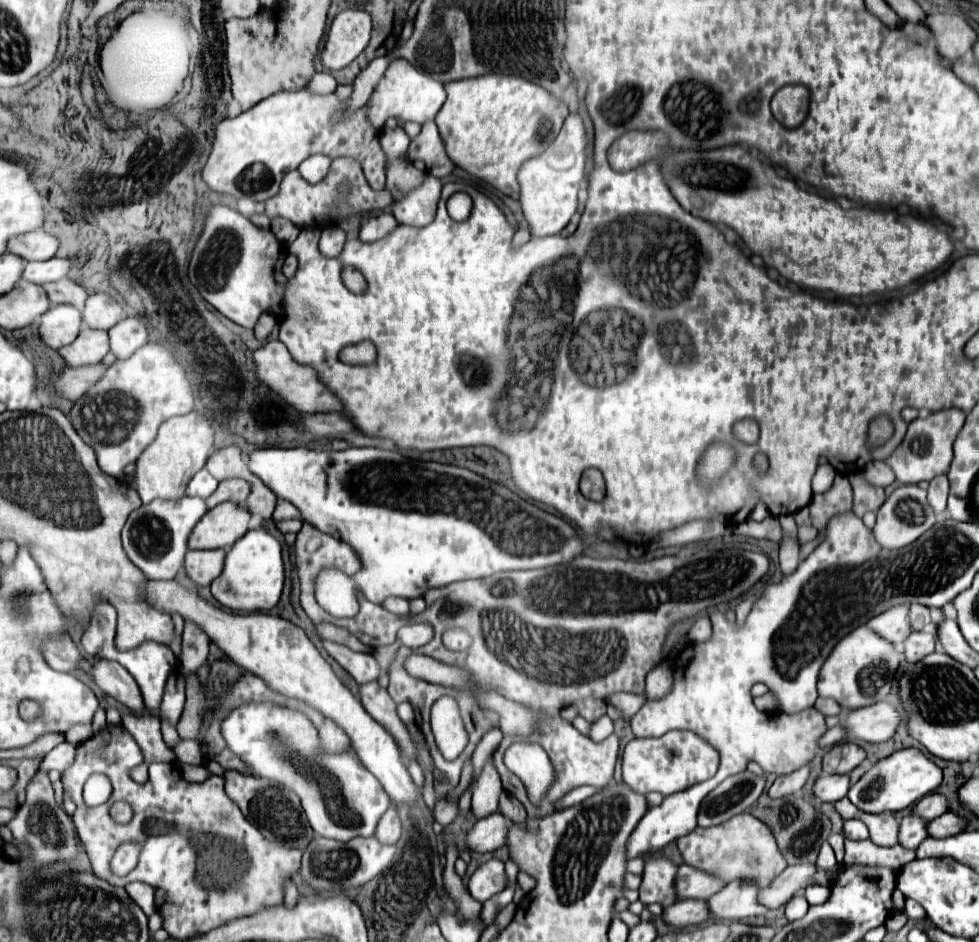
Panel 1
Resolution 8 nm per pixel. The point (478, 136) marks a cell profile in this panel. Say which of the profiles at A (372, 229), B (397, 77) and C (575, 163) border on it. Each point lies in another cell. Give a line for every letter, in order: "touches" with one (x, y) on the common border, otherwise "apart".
A: apart
B: touches (443, 102)
C: touches (538, 155)

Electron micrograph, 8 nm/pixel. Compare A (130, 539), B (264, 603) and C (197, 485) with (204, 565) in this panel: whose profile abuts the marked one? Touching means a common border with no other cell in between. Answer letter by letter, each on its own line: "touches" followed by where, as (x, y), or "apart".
A: touches (183, 558)
B: touches (221, 568)
C: apart

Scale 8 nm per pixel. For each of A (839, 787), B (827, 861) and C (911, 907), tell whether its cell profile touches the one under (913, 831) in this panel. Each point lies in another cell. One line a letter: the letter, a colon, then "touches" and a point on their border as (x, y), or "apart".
A: apart
B: apart
C: apart

